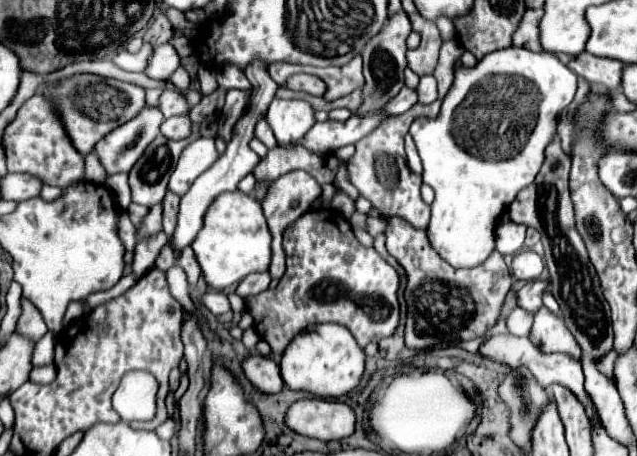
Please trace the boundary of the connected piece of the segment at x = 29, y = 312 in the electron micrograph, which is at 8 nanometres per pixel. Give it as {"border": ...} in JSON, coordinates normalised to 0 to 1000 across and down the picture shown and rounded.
{"border":[[[38,654],[31,658],[31,671],[35,671],[35,689],[31,689],[25,728],[35,732],[35,737],[63,746],[63,741],[75,728],[72,711],[69,711],[69,702],[66,702],[66,689],[63,689],[47,662],[41,662]]]}

